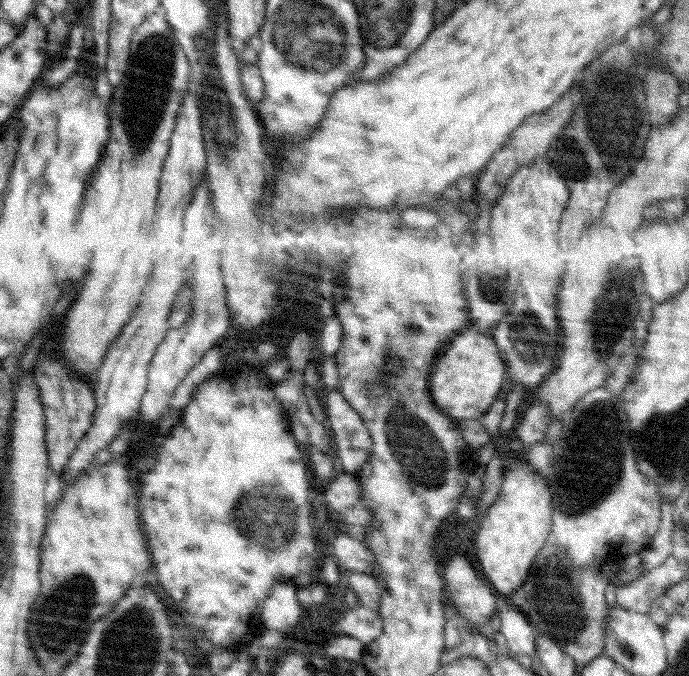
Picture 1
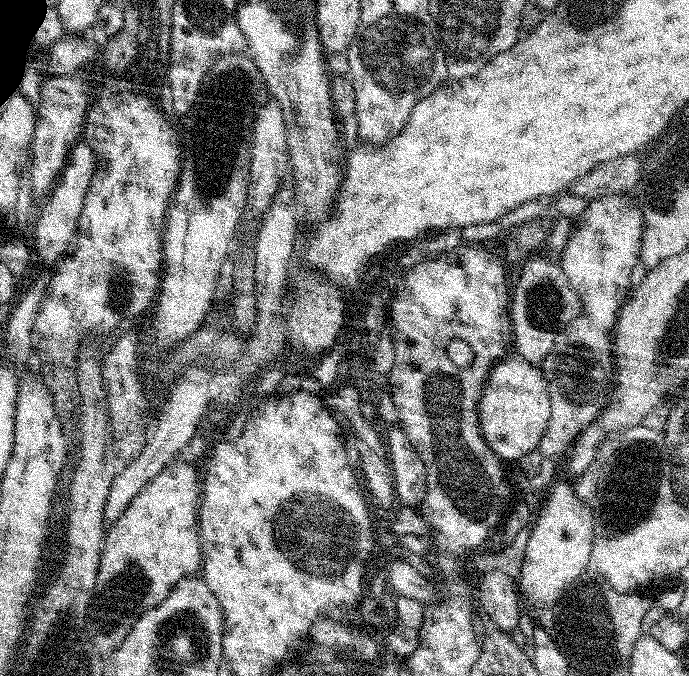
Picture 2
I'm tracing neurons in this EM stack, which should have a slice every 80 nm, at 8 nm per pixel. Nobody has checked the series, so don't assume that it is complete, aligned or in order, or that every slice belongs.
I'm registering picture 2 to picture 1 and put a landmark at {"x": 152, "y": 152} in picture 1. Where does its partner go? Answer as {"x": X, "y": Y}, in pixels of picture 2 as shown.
{"x": 229, "y": 179}

